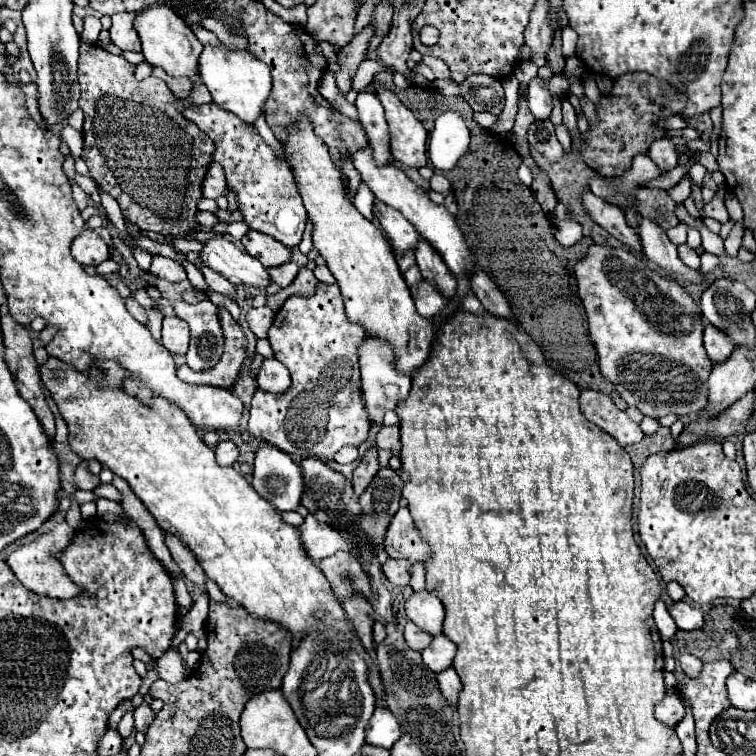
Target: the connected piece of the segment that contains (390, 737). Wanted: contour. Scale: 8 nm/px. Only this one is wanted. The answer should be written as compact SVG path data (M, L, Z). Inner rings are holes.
M376 708L366 726L366 744L390 750L400 736L400 724L394 714L388 708Z

